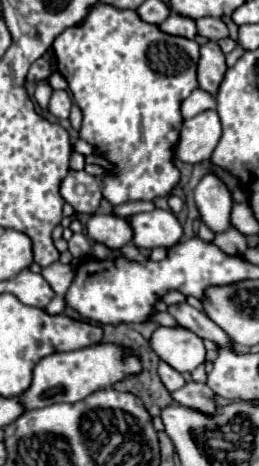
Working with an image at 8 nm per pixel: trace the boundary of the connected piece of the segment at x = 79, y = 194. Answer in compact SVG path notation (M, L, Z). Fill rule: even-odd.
M70 170L60 184L60 194L78 214L94 214L102 200L102 180L90 176L86 170Z

